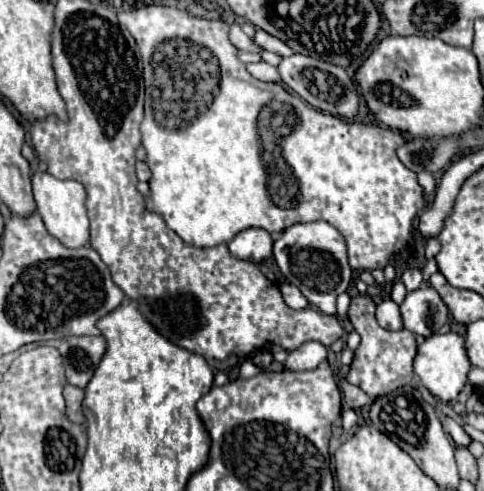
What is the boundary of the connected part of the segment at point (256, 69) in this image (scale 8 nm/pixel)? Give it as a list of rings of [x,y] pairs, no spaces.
[[[254,62],[254,64],[246,64],[246,68],[248,68],[248,72],[254,76],[254,78],[258,78],[258,80],[262,80],[262,82],[280,82],[280,76],[278,76],[278,72],[276,72],[276,68],[274,66],[270,66],[268,62]]]

